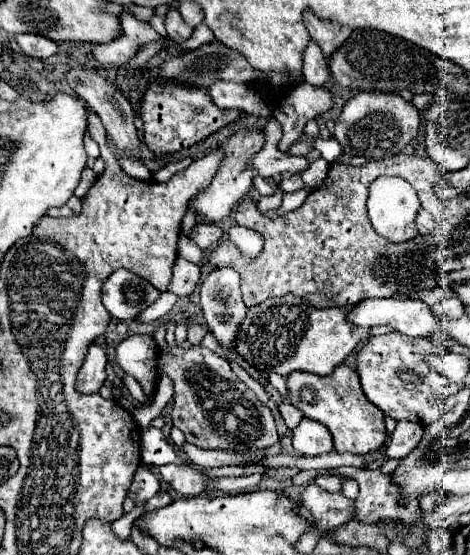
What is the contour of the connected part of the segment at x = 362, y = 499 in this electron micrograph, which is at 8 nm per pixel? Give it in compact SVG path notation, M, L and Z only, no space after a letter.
M340 467L334 469L335 476L343 477L346 474L354 477L360 485L360 493L356 499L356 519L362 523L376 523L380 519L402 519L414 527L422 527L420 525L420 507L418 501L420 499L404 499L400 493L400 487L396 483L392 483L390 475L384 475L380 469L372 471L372 469L354 469L354 467Z

